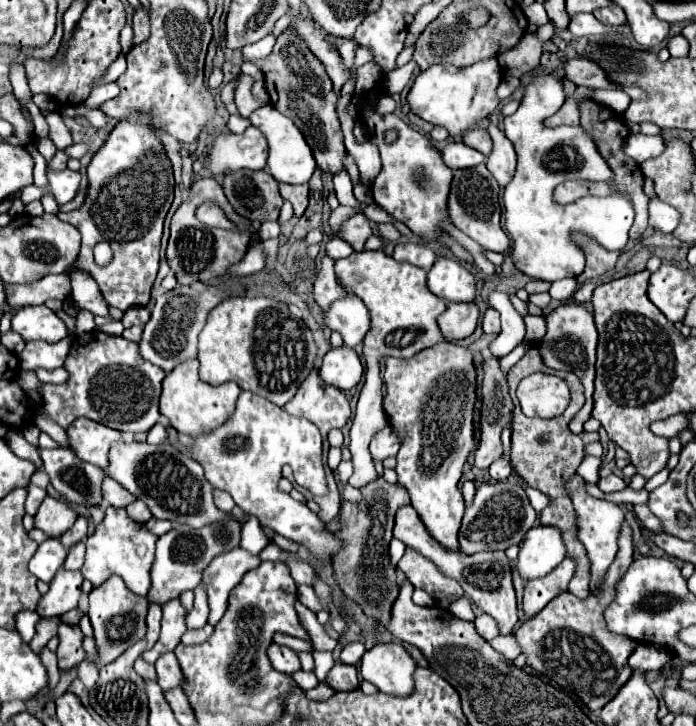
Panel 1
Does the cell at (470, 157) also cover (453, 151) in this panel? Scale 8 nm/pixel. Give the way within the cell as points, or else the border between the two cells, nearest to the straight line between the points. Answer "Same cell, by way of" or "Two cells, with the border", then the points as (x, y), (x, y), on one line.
Same cell, by way of (462, 154)

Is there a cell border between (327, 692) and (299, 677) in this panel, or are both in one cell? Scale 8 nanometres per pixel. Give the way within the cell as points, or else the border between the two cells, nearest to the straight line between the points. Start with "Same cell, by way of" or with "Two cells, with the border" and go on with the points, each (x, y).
Two cells, with the border (304, 692), (307, 692), (312, 688), (316, 688), (316, 686), (318, 686), (318, 684), (321, 683)

